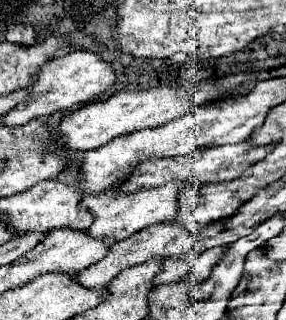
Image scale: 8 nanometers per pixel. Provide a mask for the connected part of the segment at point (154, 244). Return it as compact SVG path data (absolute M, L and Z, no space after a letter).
M226 219L222 221L214 221L206 227L200 229L200 233L192 235L190 231L186 231L184 225L180 223L170 223L170 221L162 221L162 223L156 223L156 225L150 225L142 231L138 231L136 235L124 239L124 241L116 241L114 247L110 247L110 255L102 261L98 261L94 267L88 267L86 271L80 271L80 277L78 281L80 283L88 283L90 287L104 287L108 285L112 279L116 279L124 269L128 267L134 267L134 265L140 265L140 263L146 263L148 259L156 259L156 257L174 257L174 255L182 255L182 253L188 253L198 241L204 241L204 239L210 239L210 237L216 237L222 233L226 225Z

